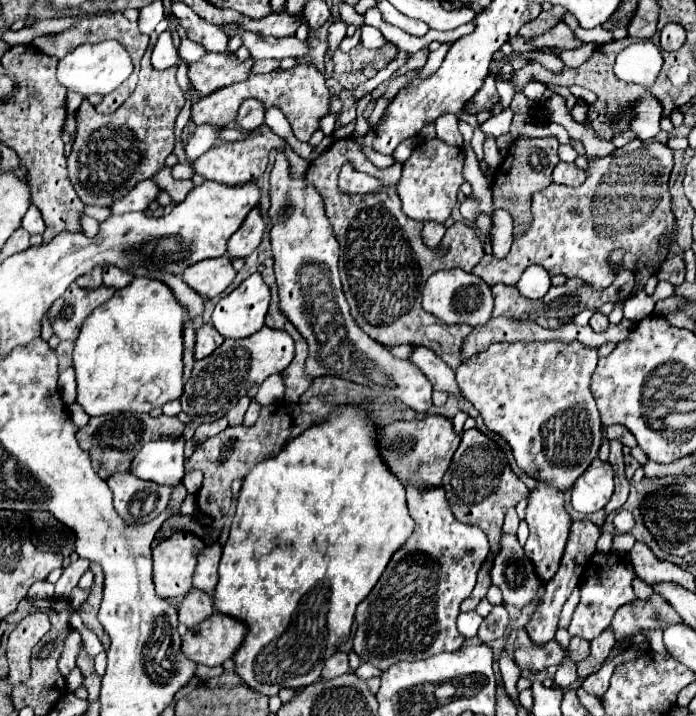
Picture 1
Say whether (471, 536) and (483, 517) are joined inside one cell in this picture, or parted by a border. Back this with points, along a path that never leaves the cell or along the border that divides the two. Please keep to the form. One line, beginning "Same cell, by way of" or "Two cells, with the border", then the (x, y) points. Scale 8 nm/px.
Two cells, with the border (448, 500), (453, 516), (459, 522), (478, 526), (487, 535), (487, 540), (490, 544), (490, 554), (485, 558), (478, 575)

